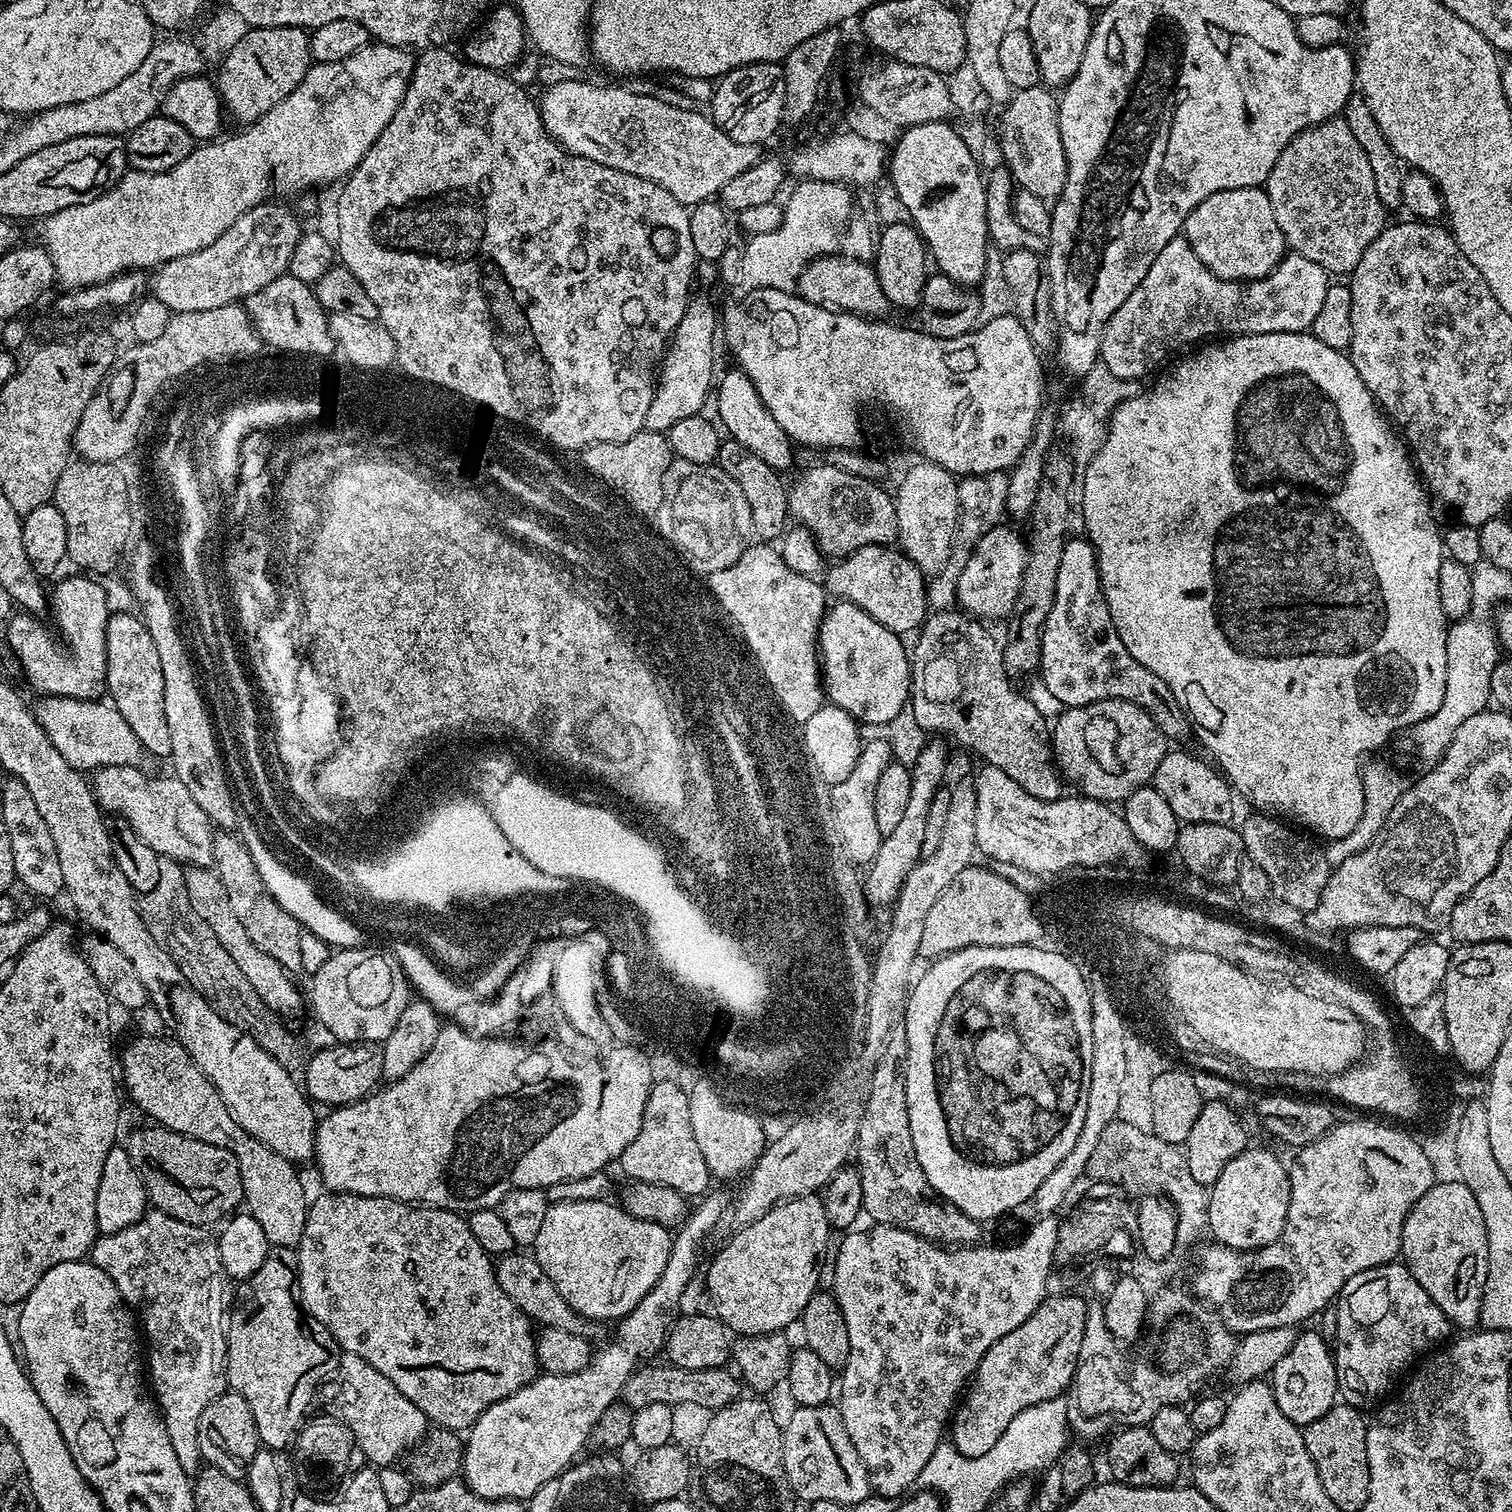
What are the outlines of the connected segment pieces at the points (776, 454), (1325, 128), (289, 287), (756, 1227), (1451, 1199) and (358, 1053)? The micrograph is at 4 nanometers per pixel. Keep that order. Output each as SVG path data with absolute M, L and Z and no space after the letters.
M735 366L729 368L729 372L721 380L719 377L714 388L714 404L716 400L716 412L720 415L719 423L722 425L723 431L731 439L742 442L742 446L746 446L746 450L751 450L758 458L762 458L762 462L766 462L766 466L770 466L781 474L787 473L787 468L792 464L794 442L788 437L786 430L782 430L782 426L778 426L774 414L770 414L770 410L766 410L754 382L750 382L748 376L739 368Z
M1343 118L1327 120L1296 135L1274 162L1266 191L1285 245L1295 255L1318 262L1329 274L1351 274L1366 246L1386 226L1386 209L1378 198L1370 162Z
M285 274L274 278L270 286L262 286L258 294L249 296L246 307L261 340L276 346L279 353L301 352L304 356L328 356L332 348L334 352L332 332L328 329L330 316L320 305L313 285Z
M813 1194L782 1200L758 1222L750 1222L735 1234L708 1268L711 1311L736 1336L788 1330L799 1321L806 1302L819 1289L819 1267L830 1239L823 1199Z
M1459 1178L1433 1182L1430 1190L1414 1202L1406 1222L1402 1226L1402 1242L1400 1243L1400 1256L1404 1267L1410 1270L1410 1274L1434 1298L1434 1306L1446 1314L1449 1325L1456 1324L1460 1330L1472 1330L1480 1323L1480 1311L1482 1310L1482 1294L1486 1286L1486 1274L1488 1273L1488 1235L1486 1234L1486 1222L1482 1218L1482 1206L1478 1206L1478 1198L1470 1194L1470 1186L1466 1186Z
M332 1042L329 1048L307 1057L302 1072L303 1087L317 1105L353 1104L355 1100L364 1099L381 1083L383 1053L383 1047L376 1042Z

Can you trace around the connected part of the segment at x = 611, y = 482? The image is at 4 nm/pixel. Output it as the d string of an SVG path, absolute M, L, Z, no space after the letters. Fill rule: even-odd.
M643 431L626 438L626 442L598 442L583 449L578 459L584 463L589 477L612 488L624 498L637 512L653 512L662 501L662 486L666 470L673 462L672 447L663 432Z

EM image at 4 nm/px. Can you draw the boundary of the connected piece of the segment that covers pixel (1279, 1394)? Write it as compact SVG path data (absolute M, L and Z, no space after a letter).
M1316 1330L1301 1331L1286 1356L1278 1362L1278 1366L1274 1366L1270 1373L1270 1383L1278 1402L1278 1410L1282 1410L1282 1414L1290 1418L1290 1422L1303 1426L1314 1422L1314 1418L1322 1418L1326 1410L1338 1403L1333 1349L1322 1342Z

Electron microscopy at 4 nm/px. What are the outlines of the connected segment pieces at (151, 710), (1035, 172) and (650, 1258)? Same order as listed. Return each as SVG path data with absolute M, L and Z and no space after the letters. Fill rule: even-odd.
M128 610L119 611L109 615L106 630L107 695L122 718L126 718L130 730L134 730L134 738L138 738L141 749L147 755L149 752L152 756L171 757L170 726L166 726L162 662L158 658L158 649L154 646L154 638L150 638L150 630L146 630L139 615L131 616L132 612Z
M1047 87L1019 89L1006 104L1003 105L1004 113L1000 116L1000 136L998 135L998 152L1004 155L1003 167L1007 169L1023 191L1038 194L1038 198L1055 202L1064 192L1066 178L1068 177L1068 163L1062 146L1060 133L1060 106L1057 97Z
M603 1199L549 1204L542 1231L534 1245L534 1255L542 1270L546 1270L550 1282L558 1286L558 1294L566 1298L579 1316L585 1316L587 1320L616 1322L634 1310L634 1306L638 1306L638 1302L642 1302L642 1298L646 1298L648 1291L656 1285L658 1278L662 1278L662 1270L666 1270L666 1262L670 1262L673 1233L658 1222L634 1218L619 1203L608 1203Z

